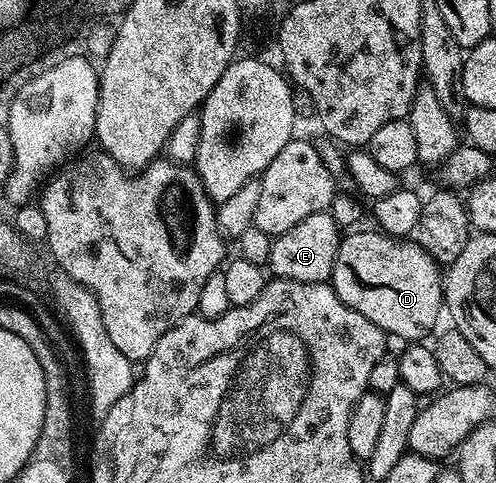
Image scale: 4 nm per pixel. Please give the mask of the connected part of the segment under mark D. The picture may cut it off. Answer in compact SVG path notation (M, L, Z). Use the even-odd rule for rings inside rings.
M351 231L351 233L342 238L337 247L337 259L333 263L333 271L329 278L329 284L334 289L336 295L341 299L341 303L345 303L347 309L357 311L361 315L365 315L365 319L369 319L369 323L373 323L376 329L382 329L384 334L390 335L392 338L400 337L400 342L403 343L415 343L430 331L435 325L435 320L438 319L439 313L444 312L445 306L443 304L443 278L444 274L441 272L441 266L439 262L427 253L427 250L422 249L414 240L400 239L398 237L388 237L386 233L382 231L374 231L375 233L355 233L359 231Z

